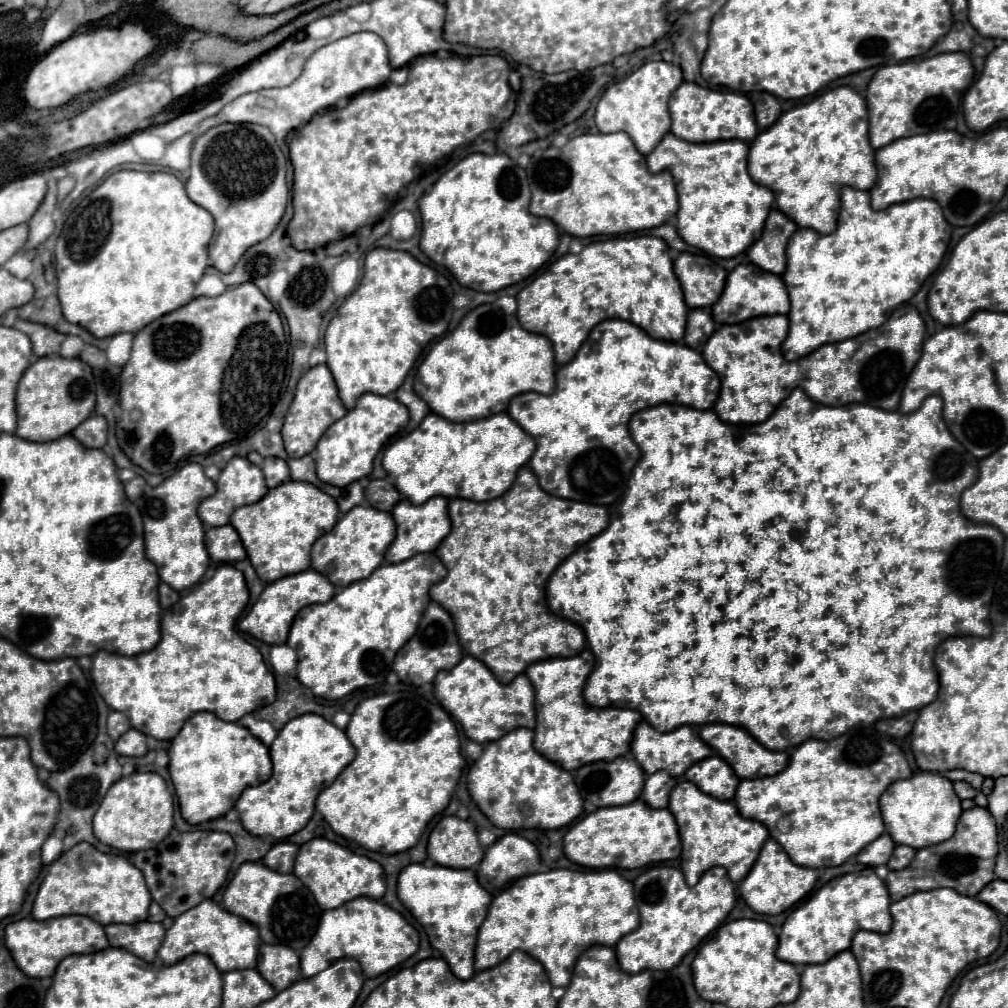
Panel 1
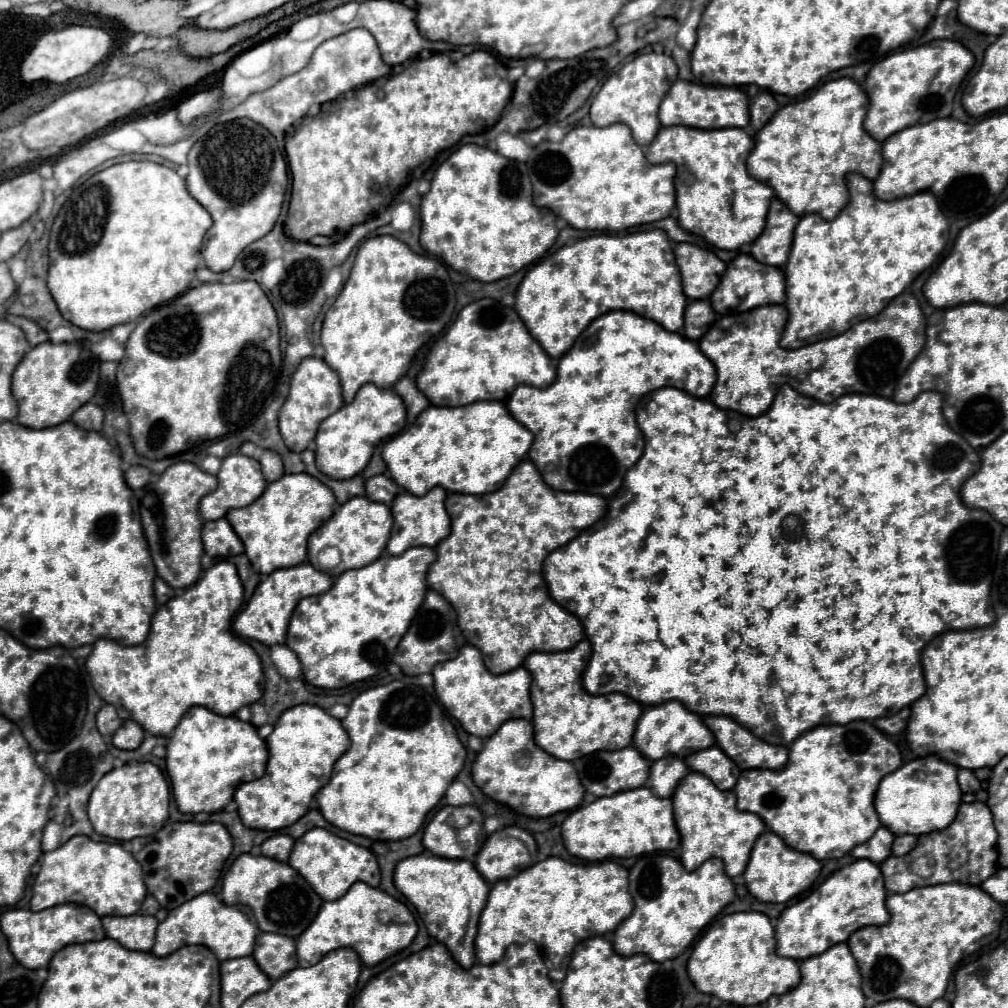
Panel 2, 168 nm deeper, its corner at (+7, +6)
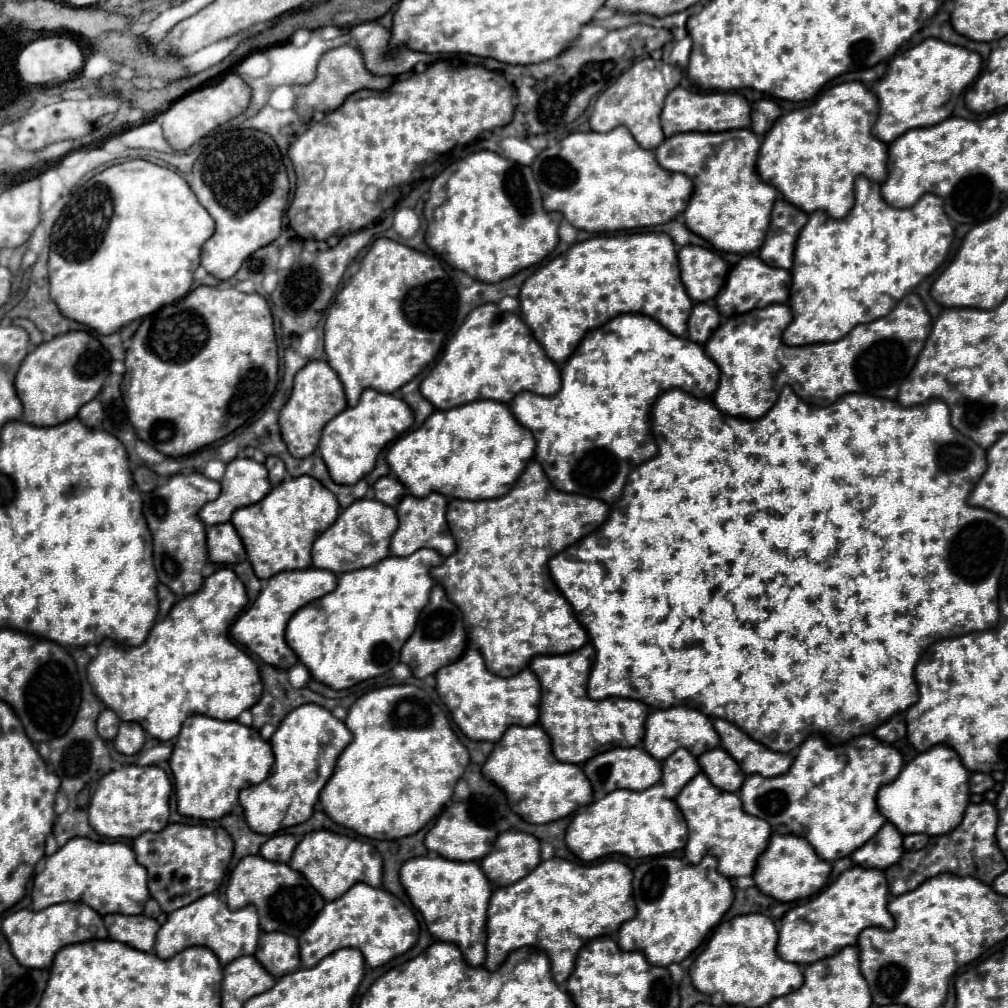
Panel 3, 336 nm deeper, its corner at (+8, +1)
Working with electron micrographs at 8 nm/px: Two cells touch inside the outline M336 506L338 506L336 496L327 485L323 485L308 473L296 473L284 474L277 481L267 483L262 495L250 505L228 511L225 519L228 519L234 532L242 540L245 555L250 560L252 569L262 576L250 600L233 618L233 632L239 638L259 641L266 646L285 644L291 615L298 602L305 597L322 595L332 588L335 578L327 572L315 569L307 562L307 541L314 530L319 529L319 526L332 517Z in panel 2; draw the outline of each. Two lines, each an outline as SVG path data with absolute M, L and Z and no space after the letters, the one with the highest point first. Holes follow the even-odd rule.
M308 473L284 474L277 481L267 483L262 495L250 505L230 509L225 519L228 519L234 532L237 533L244 545L245 555L250 560L252 569L261 576L266 576L274 570L285 569L307 562L307 541L314 530L319 529L328 521L338 506L336 496L327 485L323 485L316 477Z
M310 562L274 570L261 578L250 600L233 618L233 632L241 639L252 639L266 646L285 644L291 615L298 602L305 597L326 593L332 588L334 580L329 573L315 569Z

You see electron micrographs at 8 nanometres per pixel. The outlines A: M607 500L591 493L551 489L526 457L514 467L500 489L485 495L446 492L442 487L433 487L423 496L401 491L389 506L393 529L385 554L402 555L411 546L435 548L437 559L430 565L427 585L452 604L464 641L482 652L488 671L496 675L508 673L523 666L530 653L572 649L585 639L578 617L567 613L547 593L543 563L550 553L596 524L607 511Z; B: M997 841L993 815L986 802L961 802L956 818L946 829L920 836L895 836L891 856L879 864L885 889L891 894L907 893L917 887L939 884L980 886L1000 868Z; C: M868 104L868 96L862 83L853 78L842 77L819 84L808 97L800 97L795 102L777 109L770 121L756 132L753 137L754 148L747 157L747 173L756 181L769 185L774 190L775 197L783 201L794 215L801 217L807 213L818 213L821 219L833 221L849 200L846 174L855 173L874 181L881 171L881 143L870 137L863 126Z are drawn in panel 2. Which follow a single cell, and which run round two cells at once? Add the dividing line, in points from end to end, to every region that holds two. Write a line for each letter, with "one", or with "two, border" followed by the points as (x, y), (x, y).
A: two, border (447, 492), (444, 497), (444, 507), (450, 518), (450, 531), (435, 548)
B: two, border (919, 836), (916, 844), (904, 855), (891, 856)
C: one

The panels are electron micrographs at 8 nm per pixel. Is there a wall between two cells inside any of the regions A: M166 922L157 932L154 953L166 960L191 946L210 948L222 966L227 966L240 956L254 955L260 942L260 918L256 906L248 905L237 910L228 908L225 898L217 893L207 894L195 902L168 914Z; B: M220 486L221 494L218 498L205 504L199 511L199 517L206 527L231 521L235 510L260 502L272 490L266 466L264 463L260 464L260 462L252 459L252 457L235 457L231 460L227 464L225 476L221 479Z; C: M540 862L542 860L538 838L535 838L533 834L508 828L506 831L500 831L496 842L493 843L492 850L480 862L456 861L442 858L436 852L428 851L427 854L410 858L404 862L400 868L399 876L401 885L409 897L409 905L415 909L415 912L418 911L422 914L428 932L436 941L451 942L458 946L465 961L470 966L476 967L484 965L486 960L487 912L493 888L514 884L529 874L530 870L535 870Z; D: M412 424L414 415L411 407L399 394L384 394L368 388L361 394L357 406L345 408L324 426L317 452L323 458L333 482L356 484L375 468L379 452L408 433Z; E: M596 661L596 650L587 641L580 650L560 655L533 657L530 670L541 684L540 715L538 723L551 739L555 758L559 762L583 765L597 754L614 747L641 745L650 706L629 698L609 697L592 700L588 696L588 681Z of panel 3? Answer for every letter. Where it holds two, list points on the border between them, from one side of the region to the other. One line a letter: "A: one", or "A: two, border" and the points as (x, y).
A: one
B: one
C: two, border (479, 862), (480, 868), (493, 887)
D: one
E: one

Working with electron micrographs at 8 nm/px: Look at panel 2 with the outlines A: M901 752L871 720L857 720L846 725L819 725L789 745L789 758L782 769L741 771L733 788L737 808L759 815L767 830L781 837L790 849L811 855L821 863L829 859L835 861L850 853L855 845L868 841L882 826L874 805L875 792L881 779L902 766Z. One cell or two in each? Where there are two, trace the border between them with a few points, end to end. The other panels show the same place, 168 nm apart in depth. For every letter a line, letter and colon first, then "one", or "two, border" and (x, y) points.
A: one

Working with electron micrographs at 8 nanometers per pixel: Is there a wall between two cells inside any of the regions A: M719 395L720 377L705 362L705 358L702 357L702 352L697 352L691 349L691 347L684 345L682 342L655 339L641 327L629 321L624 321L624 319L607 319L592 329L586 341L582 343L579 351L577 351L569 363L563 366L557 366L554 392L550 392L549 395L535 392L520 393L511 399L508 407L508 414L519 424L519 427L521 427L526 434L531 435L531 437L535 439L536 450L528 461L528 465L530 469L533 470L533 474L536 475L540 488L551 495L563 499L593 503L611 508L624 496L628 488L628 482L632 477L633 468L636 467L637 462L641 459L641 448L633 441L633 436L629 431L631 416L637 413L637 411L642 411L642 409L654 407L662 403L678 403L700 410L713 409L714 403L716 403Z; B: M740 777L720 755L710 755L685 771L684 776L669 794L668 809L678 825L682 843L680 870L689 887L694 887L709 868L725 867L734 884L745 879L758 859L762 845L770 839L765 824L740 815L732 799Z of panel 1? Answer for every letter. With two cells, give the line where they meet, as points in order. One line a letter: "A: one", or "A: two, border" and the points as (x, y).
A: one
B: two, border (683, 778), (694, 782), (707, 794), (731, 800)

